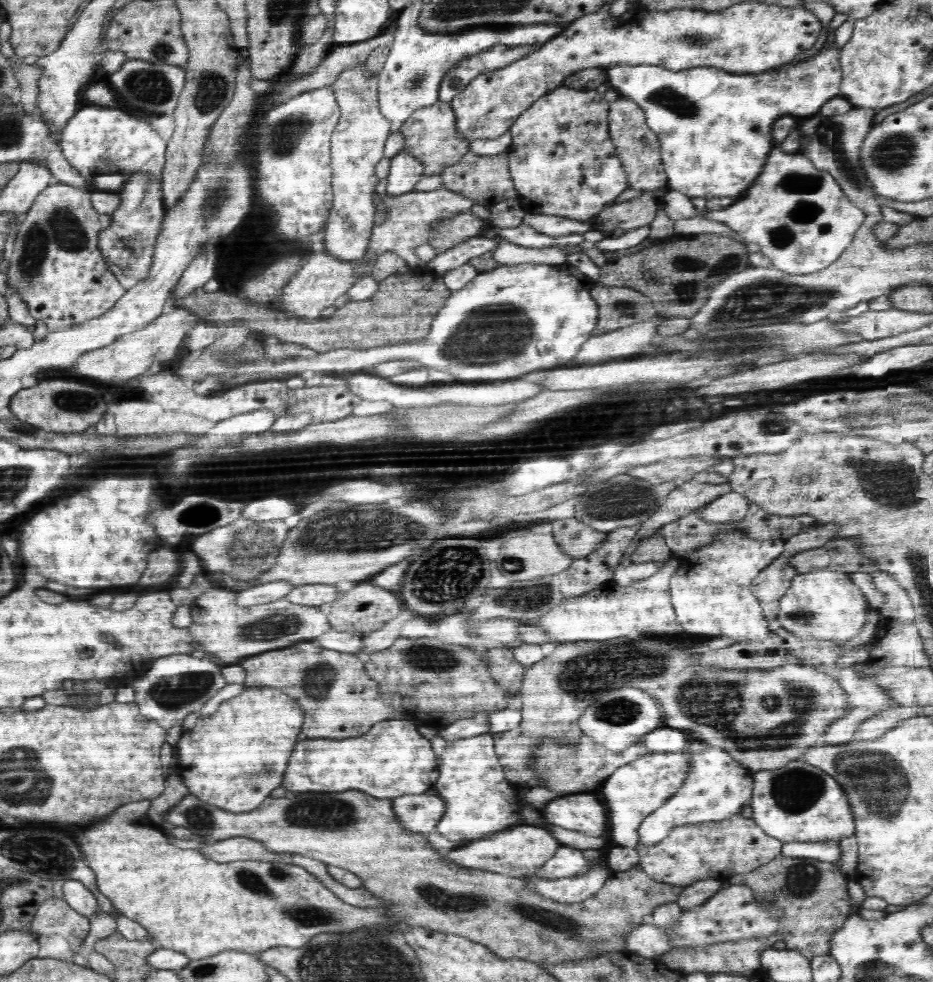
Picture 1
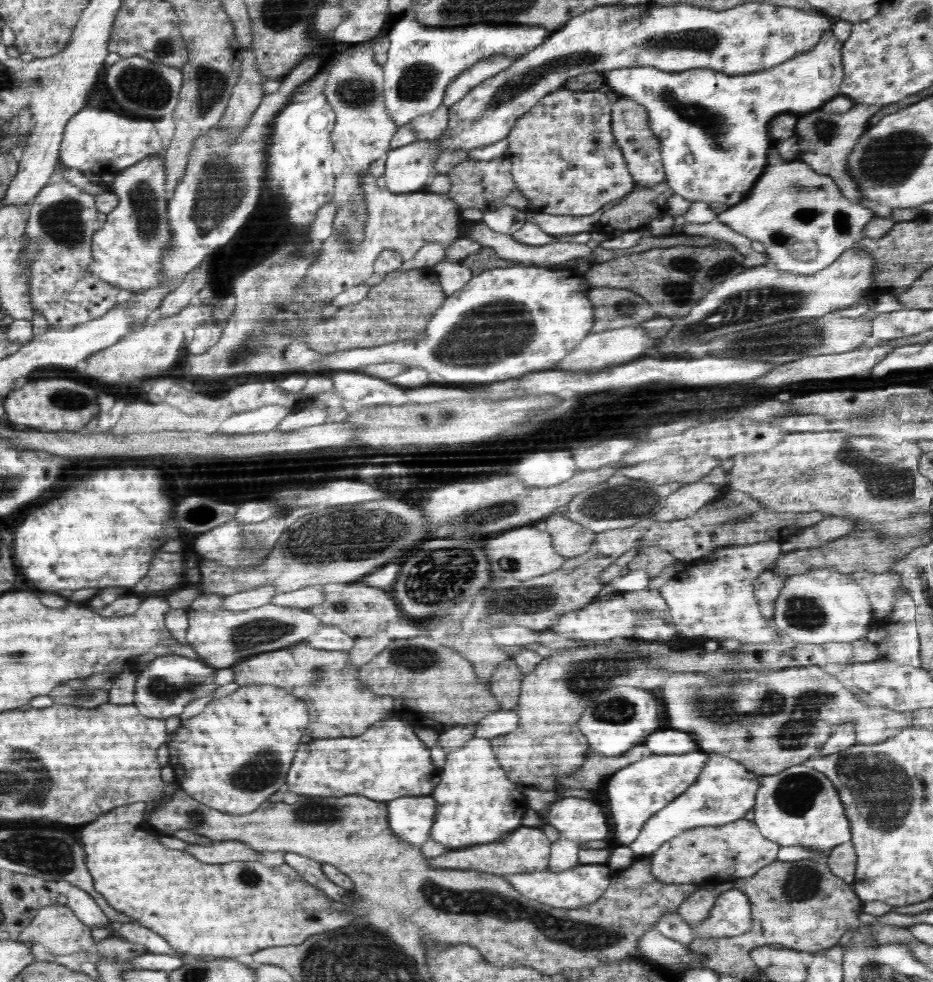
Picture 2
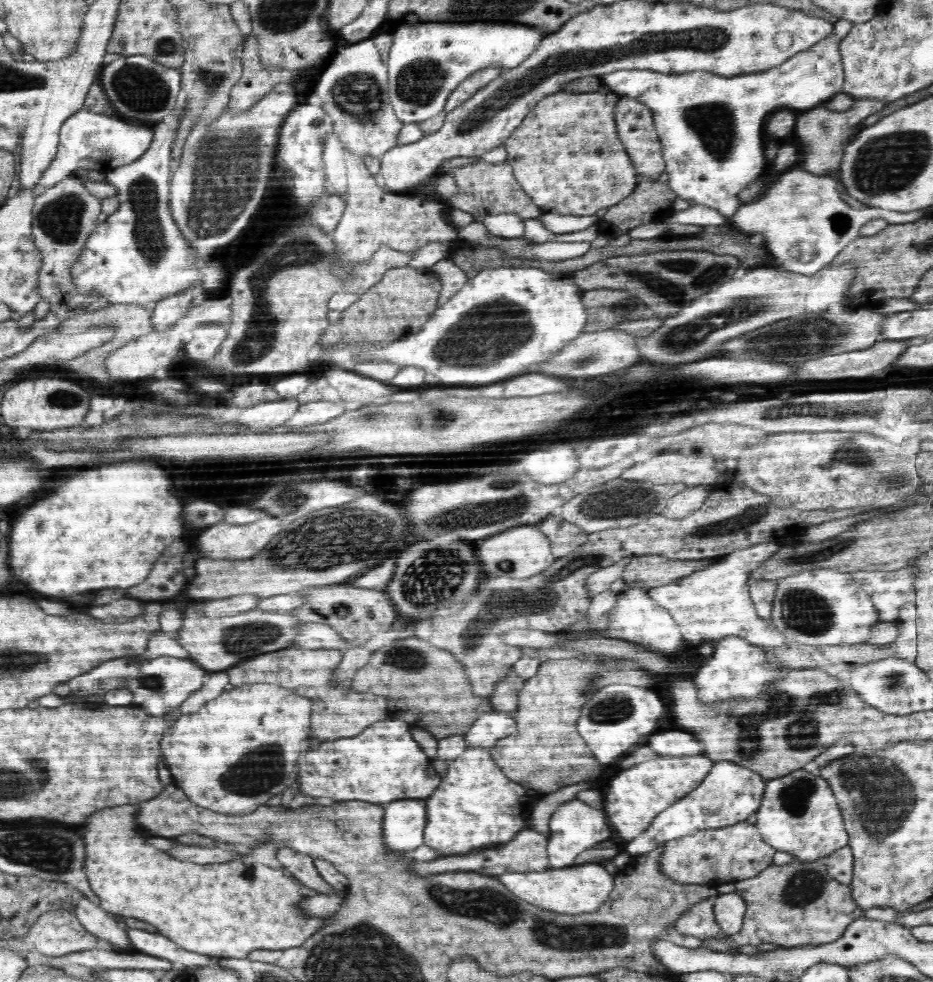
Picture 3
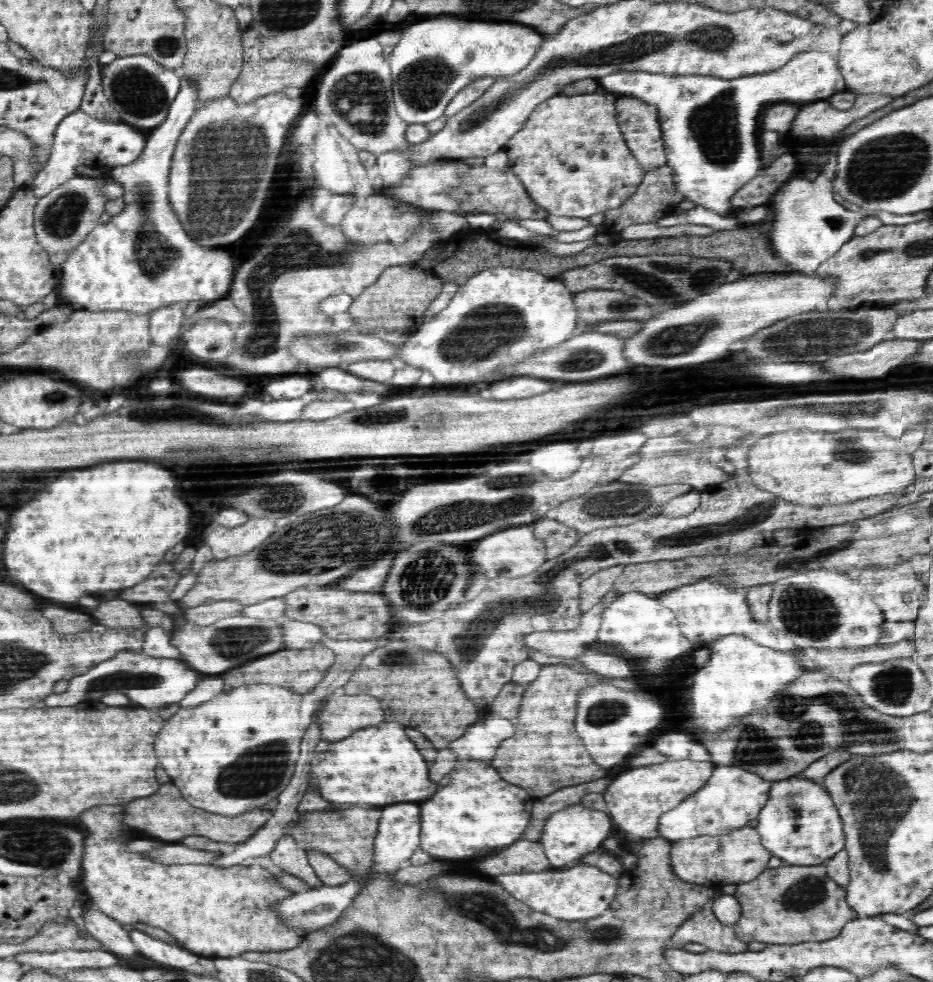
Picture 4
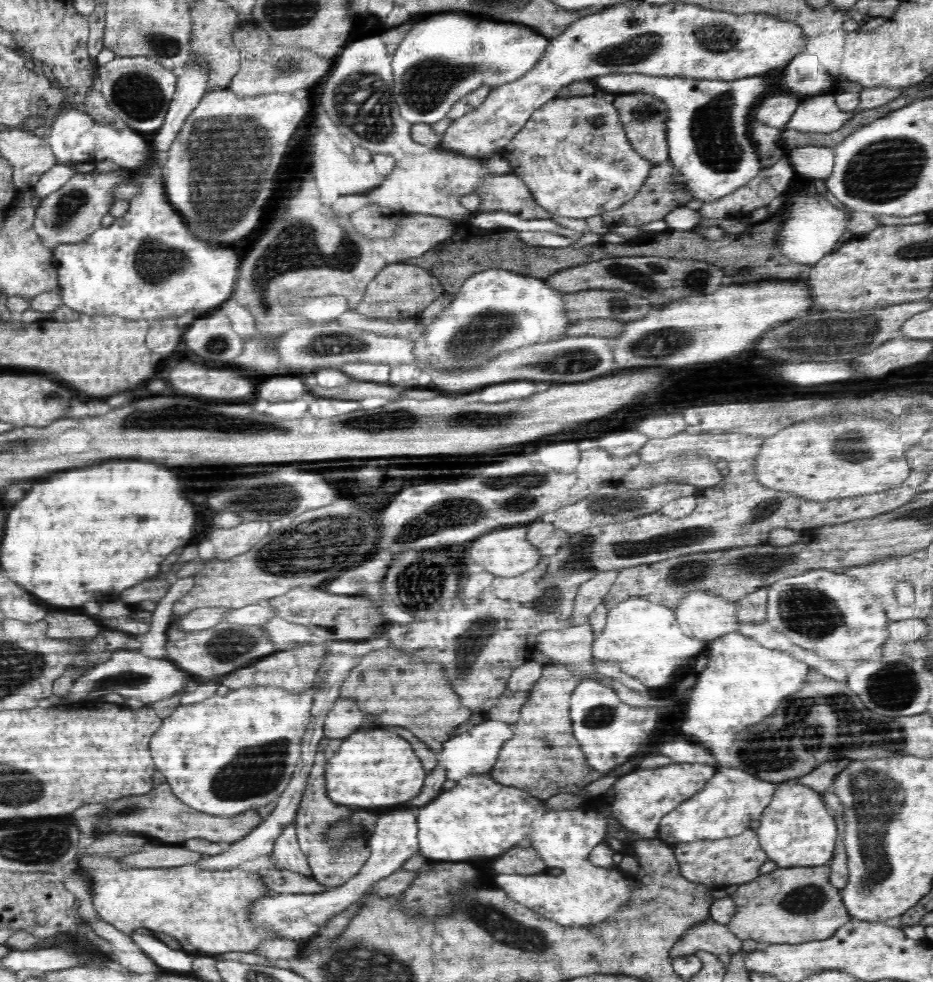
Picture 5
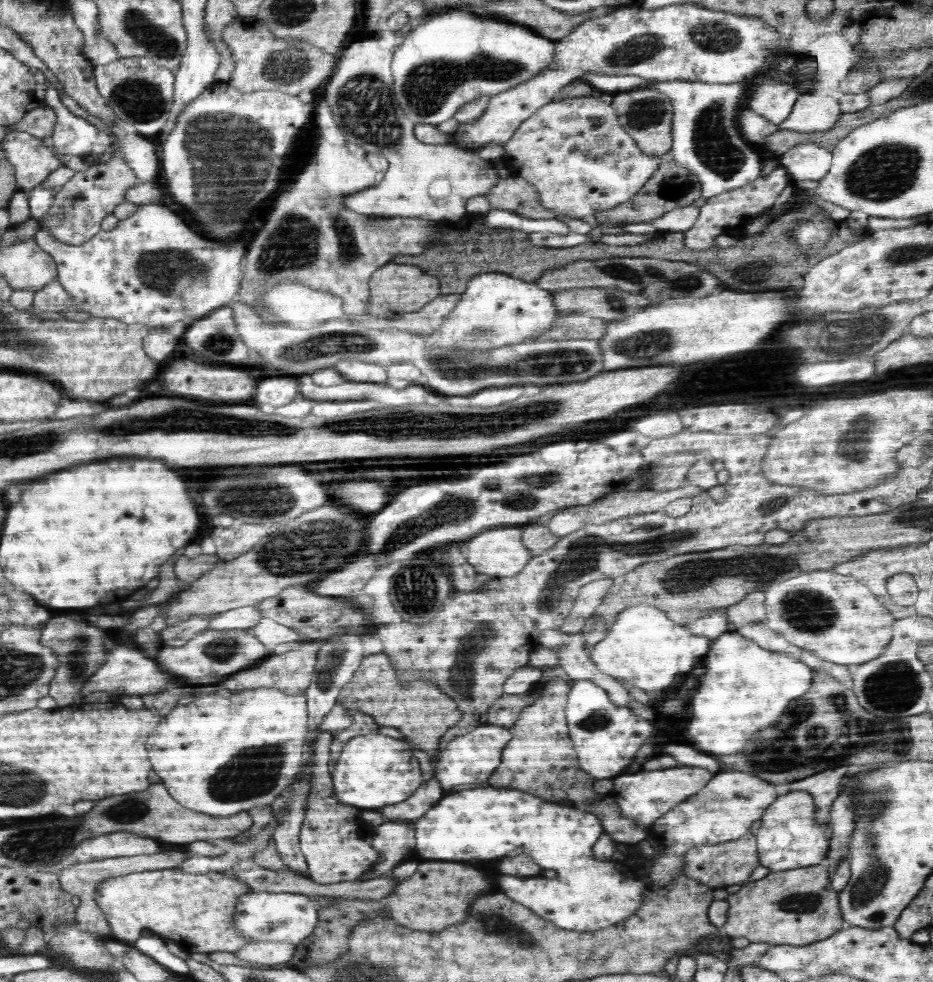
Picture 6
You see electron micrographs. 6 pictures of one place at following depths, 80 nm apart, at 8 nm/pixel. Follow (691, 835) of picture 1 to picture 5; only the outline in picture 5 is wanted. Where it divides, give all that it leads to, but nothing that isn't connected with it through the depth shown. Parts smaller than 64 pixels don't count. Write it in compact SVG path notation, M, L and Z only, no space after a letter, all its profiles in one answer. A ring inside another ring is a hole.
M747 829L742 835L721 840L682 843L674 848L682 876L690 882L700 883L709 889L741 885L758 878L760 866L767 861L765 850L760 847L757 832Z

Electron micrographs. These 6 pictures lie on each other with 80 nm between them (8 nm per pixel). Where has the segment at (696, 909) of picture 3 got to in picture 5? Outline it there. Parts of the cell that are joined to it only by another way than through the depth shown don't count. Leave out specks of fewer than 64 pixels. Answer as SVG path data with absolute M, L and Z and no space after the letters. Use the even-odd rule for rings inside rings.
M708 917L704 922L692 926L670 950L671 960L678 956L704 950L706 955L732 954L742 949L742 940L729 931L727 925L718 924Z

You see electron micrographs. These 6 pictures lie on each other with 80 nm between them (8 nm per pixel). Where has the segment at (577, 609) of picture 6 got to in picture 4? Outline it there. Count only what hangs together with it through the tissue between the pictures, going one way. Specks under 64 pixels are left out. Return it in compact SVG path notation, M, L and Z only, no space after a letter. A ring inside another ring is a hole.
M625 565L612 566L596 574L592 574L591 578L584 580L579 586L579 609L582 614L588 610L592 610L592 606L596 602L600 602L601 598L613 589L613 584L622 574Z

